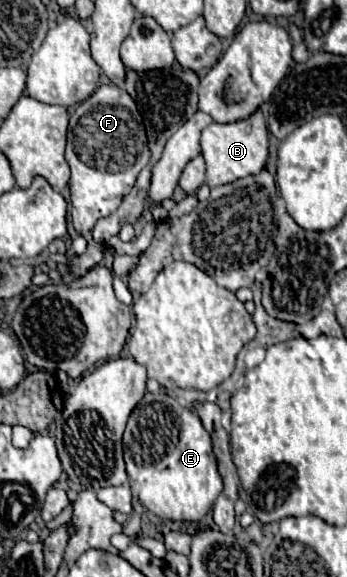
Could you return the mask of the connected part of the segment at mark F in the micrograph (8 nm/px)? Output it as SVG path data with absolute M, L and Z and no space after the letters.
M101 85L87 101L77 105L69 121L65 159L71 169L71 181L69 181L71 219L79 233L89 233L101 217L109 217L119 207L127 191L131 191L131 187L135 185L139 171L149 163L147 135L145 135L143 119L125 89L119 89L117 85Z

